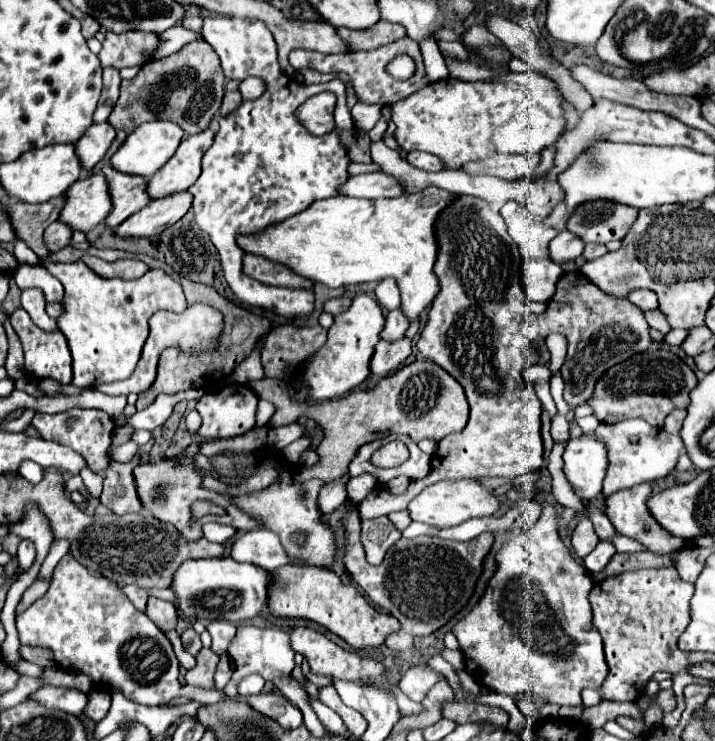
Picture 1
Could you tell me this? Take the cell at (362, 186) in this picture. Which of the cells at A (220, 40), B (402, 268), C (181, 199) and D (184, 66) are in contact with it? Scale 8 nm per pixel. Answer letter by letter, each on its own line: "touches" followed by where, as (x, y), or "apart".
A: touches (342, 184)
B: touches (370, 198)
C: apart
D: apart

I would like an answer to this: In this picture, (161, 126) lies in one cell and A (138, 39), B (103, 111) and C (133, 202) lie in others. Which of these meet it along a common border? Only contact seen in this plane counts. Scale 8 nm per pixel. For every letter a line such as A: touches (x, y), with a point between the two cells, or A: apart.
A: apart
B: apart
C: touches (126, 173)

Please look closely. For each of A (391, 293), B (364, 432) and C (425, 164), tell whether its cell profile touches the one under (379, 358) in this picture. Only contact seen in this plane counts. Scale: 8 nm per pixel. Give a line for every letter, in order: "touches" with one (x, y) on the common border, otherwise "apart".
A: apart
B: touches (390, 373)
C: apart

